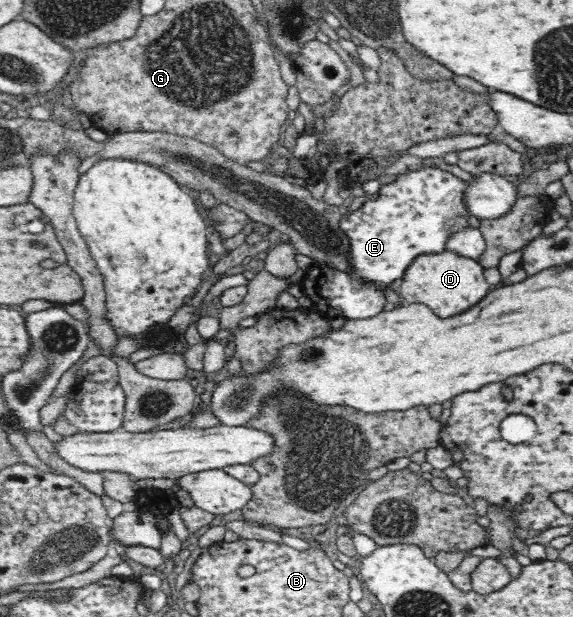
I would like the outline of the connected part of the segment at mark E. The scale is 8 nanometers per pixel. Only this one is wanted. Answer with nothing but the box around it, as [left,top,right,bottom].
[299,167,470,320]

